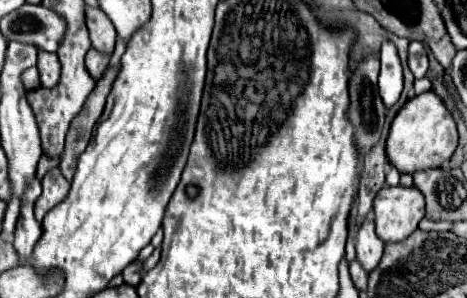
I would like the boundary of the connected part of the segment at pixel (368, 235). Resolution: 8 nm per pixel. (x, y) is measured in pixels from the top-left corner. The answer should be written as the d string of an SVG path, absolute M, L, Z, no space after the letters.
M372 221L362 223L360 231L358 231L358 243L356 243L356 259L358 263L364 267L364 271L372 271L384 253L384 241L378 239L378 235L374 233L374 225Z

